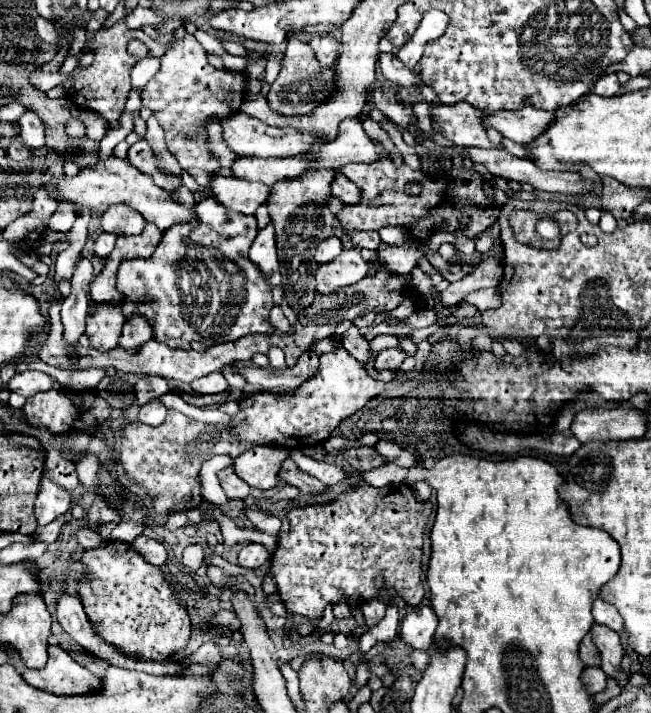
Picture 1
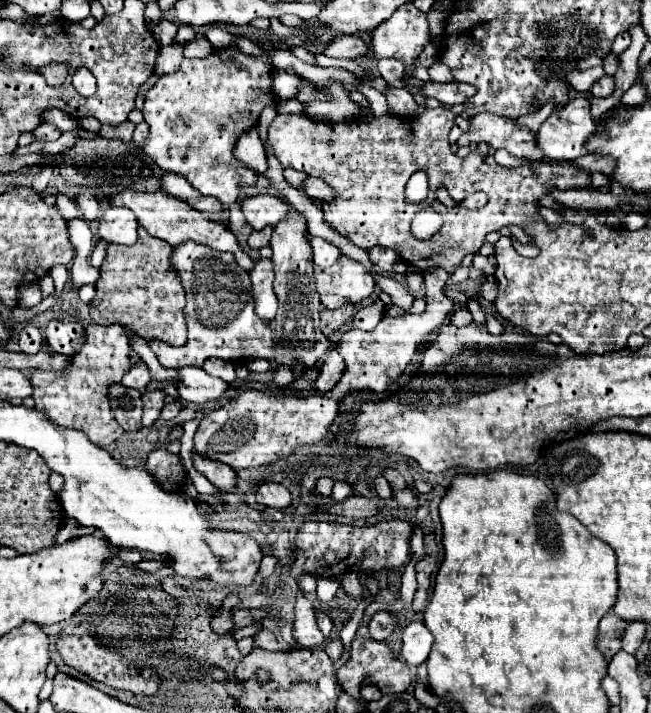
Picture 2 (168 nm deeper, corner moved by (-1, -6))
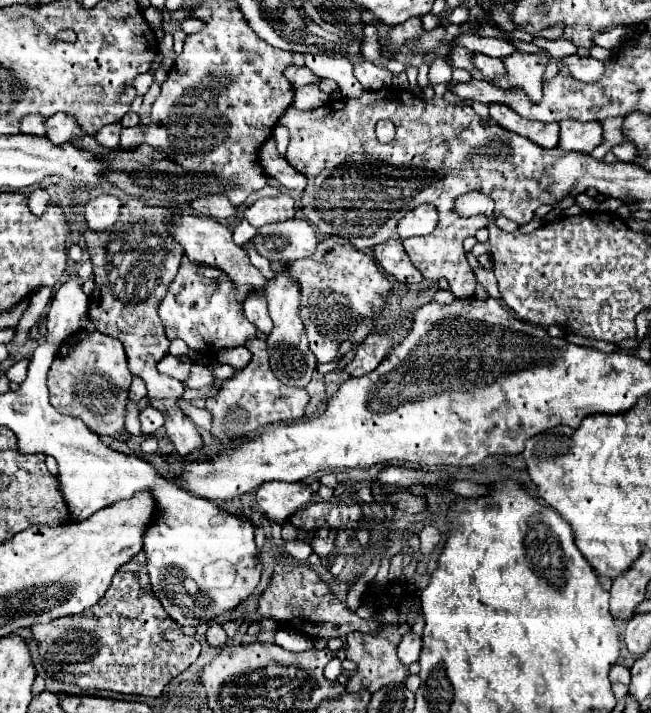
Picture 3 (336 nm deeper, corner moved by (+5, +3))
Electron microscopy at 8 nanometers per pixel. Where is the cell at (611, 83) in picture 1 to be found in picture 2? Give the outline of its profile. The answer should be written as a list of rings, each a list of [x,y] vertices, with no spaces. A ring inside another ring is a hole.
[[[602,77],[600,81],[596,81],[594,85],[592,85],[592,95],[594,97],[610,97],[612,93],[614,93],[614,79],[612,77]]]

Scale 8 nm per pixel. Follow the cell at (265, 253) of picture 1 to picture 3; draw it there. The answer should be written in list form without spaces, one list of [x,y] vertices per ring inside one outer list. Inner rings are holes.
[[[256,294],[248,296],[248,300],[244,302],[244,314],[258,328],[258,332],[266,336],[272,332],[272,320],[268,316],[268,304],[264,296],[256,296]]]

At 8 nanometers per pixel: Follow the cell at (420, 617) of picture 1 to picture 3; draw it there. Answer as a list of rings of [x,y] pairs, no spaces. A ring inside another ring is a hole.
[[[410,632],[408,636],[404,636],[404,642],[400,642],[398,646],[398,658],[402,660],[404,666],[410,666],[412,662],[418,662],[420,650],[422,650],[422,638]]]

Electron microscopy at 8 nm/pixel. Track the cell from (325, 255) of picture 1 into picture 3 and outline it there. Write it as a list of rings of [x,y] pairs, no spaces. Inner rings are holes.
[[[306,220],[274,222],[258,228],[258,234],[250,240],[254,248],[270,262],[294,262],[314,254],[318,238],[314,228]]]

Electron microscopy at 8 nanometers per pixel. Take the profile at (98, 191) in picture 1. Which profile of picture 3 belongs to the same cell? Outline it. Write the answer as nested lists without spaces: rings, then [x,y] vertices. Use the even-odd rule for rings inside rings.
[[[178,212],[176,214],[176,224],[172,224],[172,236],[176,236],[176,240],[184,246],[186,256],[198,264],[198,266],[212,266],[222,270],[234,284],[236,288],[236,300],[244,302],[248,298],[248,294],[258,292],[264,294],[264,286],[266,286],[266,278],[260,274],[258,268],[254,268],[248,260],[248,254],[236,246],[232,242],[232,232],[218,224],[212,218],[200,218],[200,216],[190,216],[186,212]]]

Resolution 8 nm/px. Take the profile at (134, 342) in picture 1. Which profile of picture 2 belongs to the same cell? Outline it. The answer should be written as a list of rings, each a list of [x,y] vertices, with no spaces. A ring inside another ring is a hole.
[[[132,357],[130,371],[124,373],[122,385],[132,387],[132,389],[138,389],[138,391],[144,391],[148,383],[150,383],[150,371],[148,371],[148,365],[146,365],[140,357]]]

